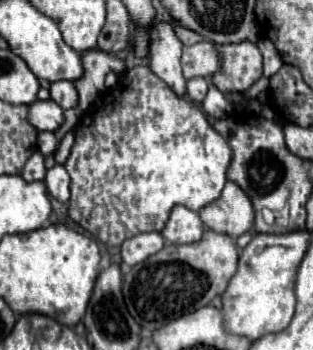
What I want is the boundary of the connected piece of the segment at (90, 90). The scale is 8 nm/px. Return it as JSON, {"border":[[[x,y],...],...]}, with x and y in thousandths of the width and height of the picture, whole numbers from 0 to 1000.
{"border":[[[275,143],[262,154],[262,183],[268,183],[268,217],[236,234],[249,269],[256,269],[256,291],[236,314],[211,314],[211,349],[204,360],[176,377],[176,389],[185,406],[198,391],[230,371],[249,349],[249,337],[288,309],[288,297],[307,286],[307,274],[319,263],[332,263],[332,223],[351,211],[351,206],[371,206],[377,217],[409,206],[409,189],[396,171],[358,160],[358,154],[339,154],[326,143]]]}

